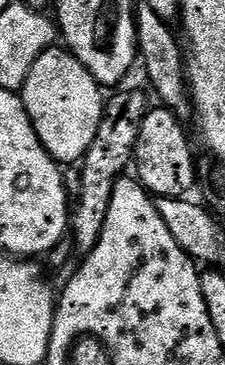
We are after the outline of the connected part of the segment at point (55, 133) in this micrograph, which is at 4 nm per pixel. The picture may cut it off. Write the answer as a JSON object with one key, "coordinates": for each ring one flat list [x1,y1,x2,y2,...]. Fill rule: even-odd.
{"coordinates":[[49,47,44,54,28,69,26,83,19,90,18,96,24,100,26,115,30,115,30,123,38,135,44,150,57,163,64,161,83,162,86,151,90,151,90,143,98,135,98,127,102,123,105,94,102,87,90,75,82,63,67,48]]}

